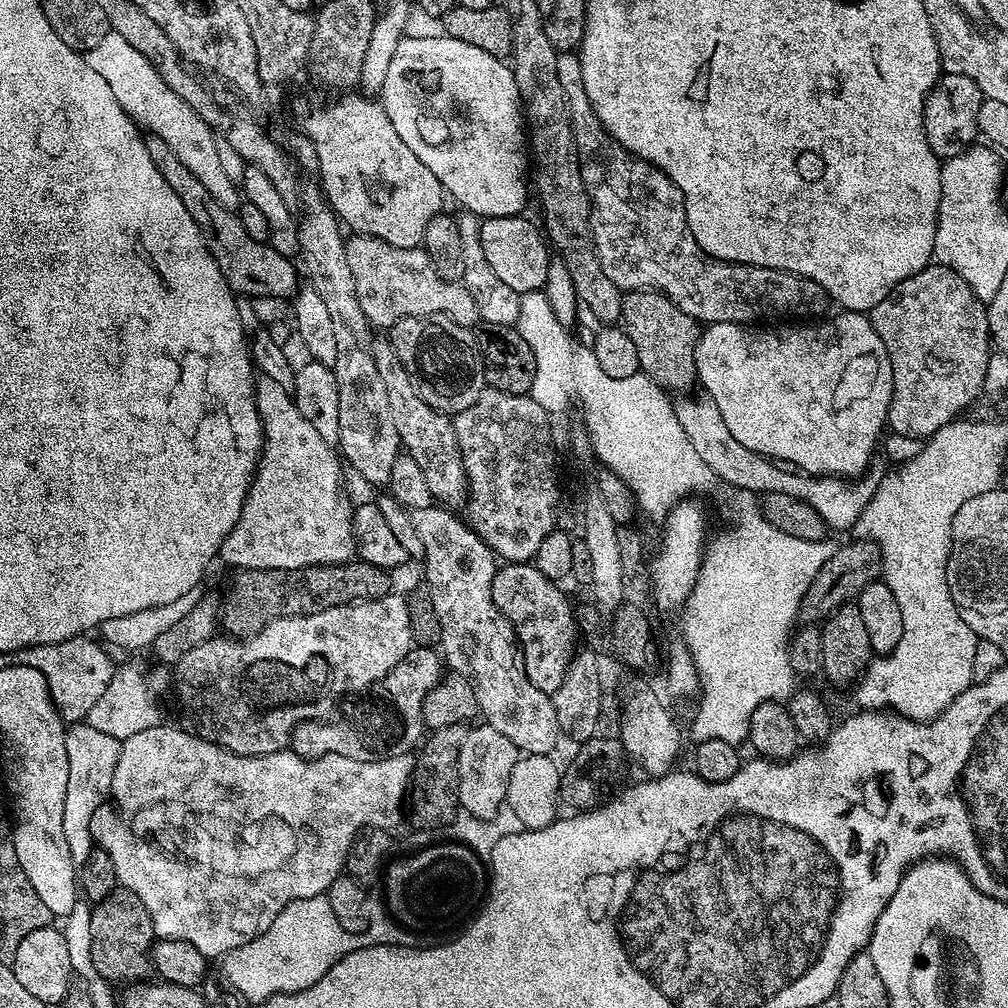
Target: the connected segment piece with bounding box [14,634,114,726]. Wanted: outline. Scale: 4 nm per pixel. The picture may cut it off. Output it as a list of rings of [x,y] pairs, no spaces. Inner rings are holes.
[[[91,635],[75,636],[57,644],[39,644],[33,648],[19,648],[14,653],[15,663],[22,666],[34,666],[38,674],[46,678],[50,686],[52,700],[65,725],[72,726],[87,721],[93,705],[110,685],[114,663],[109,656],[109,649],[99,639],[91,640]]]

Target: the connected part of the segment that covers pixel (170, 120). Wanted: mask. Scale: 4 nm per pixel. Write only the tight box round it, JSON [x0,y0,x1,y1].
[86,31,242,209]

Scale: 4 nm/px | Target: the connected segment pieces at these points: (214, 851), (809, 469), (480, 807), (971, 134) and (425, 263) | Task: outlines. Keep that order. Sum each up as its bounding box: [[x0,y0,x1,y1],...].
[[90,722,413,958],[696,310,892,478],[458,722,521,816],[924,72,984,161],[344,234,480,329]]

